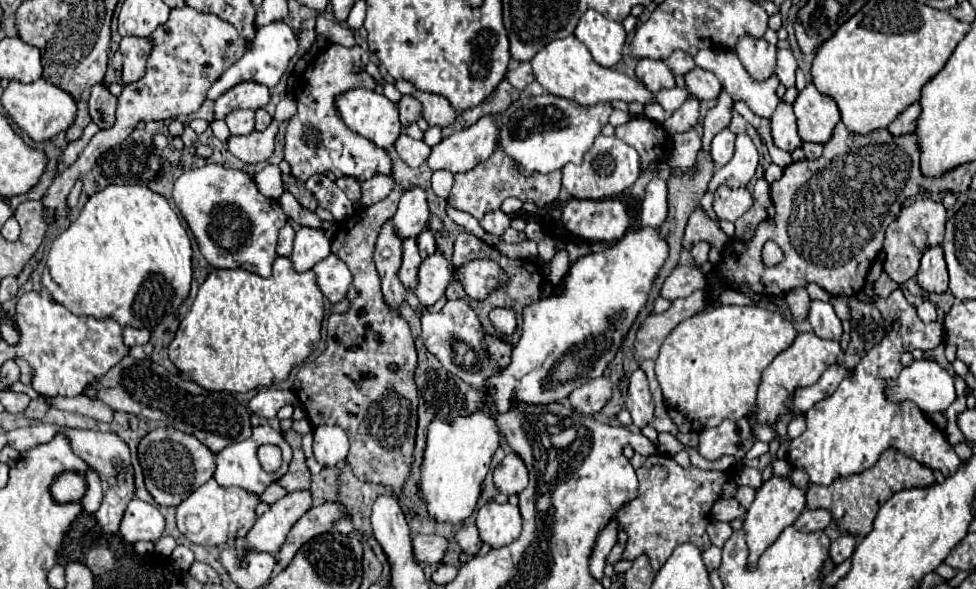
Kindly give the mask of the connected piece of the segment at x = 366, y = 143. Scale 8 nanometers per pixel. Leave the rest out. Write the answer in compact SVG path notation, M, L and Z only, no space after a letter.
M329 45L303 73L303 89L295 95L297 99L297 115L289 119L287 135L285 135L285 161L291 165L293 177L307 181L311 175L331 171L335 177L355 177L357 181L371 179L373 175L391 175L391 159L369 139L353 133L337 113L335 101L339 95L363 87L373 91L375 83L367 75L365 65L369 61L369 53L359 45L343 47Z

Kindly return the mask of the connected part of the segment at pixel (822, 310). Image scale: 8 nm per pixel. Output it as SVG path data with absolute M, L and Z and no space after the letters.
M811 301L807 321L811 323L815 335L819 335L823 339L841 339L841 333L843 333L841 319L837 317L831 303Z

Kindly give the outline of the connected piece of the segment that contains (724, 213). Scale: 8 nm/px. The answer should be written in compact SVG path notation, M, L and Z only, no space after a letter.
M719 187L715 191L713 211L721 221L735 223L745 211L749 211L751 203L753 203L753 199L751 199L751 195L749 195L749 191L745 187L741 187L741 189Z

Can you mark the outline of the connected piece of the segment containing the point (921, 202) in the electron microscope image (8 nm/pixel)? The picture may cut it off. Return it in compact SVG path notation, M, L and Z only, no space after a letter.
M917 199L915 203L903 207L899 217L887 227L885 247L883 247L887 253L887 261L885 261L883 269L899 285L905 283L909 277L915 277L923 251L933 245L939 245L943 241L945 213L947 213L947 209L943 207L943 203L933 201L933 199Z

